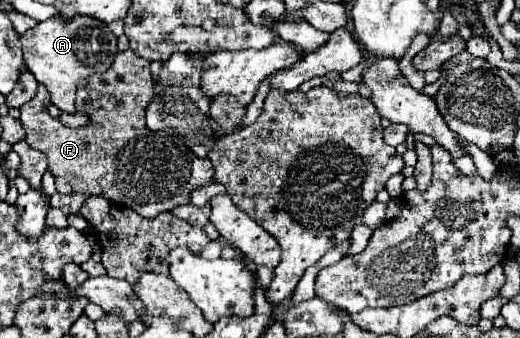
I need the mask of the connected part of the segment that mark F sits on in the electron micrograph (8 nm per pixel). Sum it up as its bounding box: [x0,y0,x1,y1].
[20,51,214,219]

